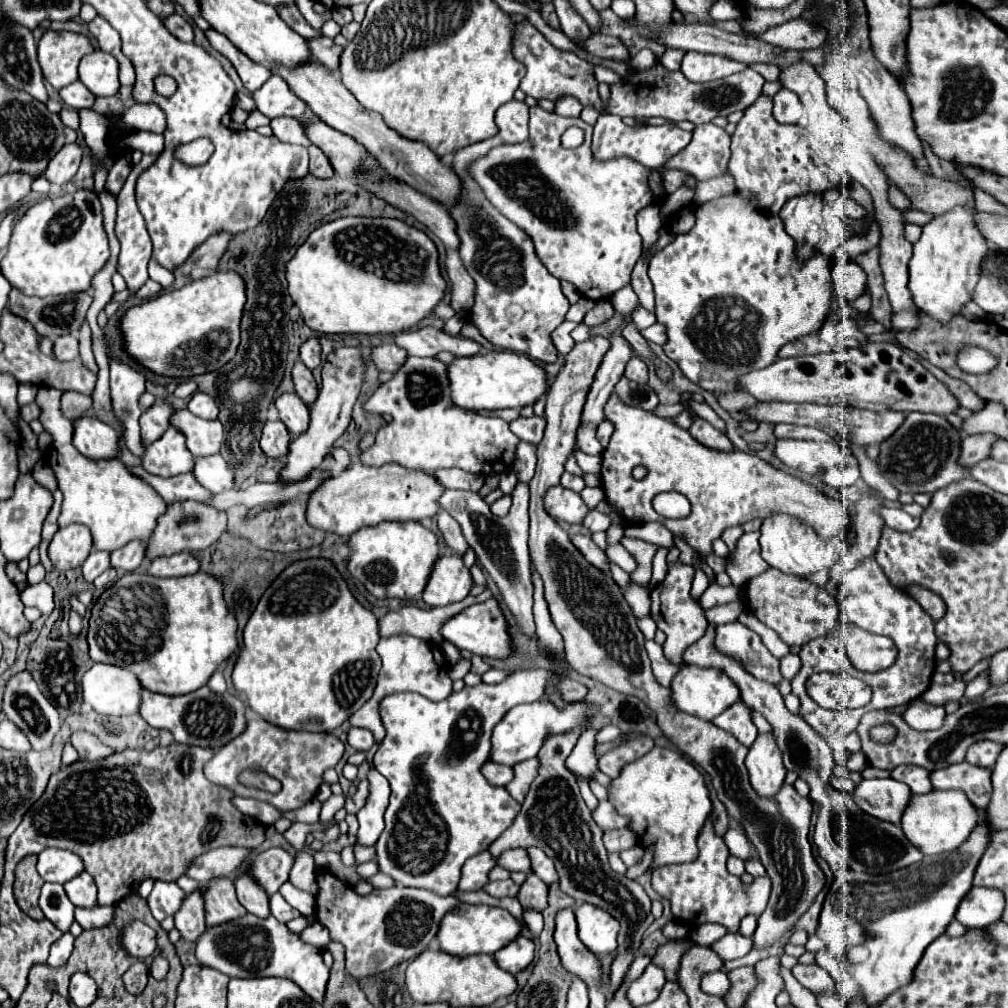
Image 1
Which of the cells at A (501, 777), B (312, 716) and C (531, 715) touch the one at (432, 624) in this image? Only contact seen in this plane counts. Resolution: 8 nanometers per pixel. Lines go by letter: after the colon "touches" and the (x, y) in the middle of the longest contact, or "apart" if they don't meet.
A: apart
B: touches (378, 629)
C: apart

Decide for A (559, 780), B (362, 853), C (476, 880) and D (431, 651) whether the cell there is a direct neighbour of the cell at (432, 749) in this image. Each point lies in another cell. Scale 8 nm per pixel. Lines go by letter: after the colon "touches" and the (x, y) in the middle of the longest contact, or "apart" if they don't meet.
A: touches (506, 829)
B: touches (375, 852)
C: touches (464, 864)
D: touches (403, 692)

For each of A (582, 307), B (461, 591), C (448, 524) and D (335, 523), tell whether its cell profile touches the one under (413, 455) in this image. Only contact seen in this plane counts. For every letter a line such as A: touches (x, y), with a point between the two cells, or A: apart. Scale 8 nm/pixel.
A: apart
B: apart
C: apart
D: touches (395, 461)

